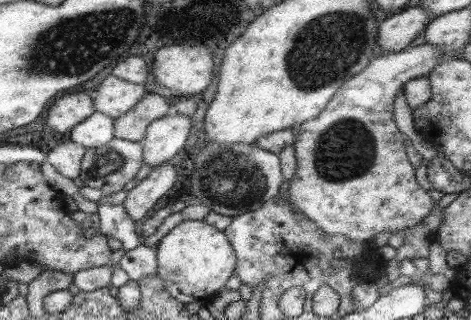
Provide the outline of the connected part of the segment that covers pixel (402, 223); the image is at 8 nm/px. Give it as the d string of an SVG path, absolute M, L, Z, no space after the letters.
M430 43L383 54L345 83L319 117L298 125L299 135L294 144L298 178L290 182L290 201L328 236L366 243L383 231L404 232L415 227L434 209L435 201L416 183L414 165L406 157L406 137L398 130L393 112L400 89L408 81L427 77L445 55L442 47L438 49Z

